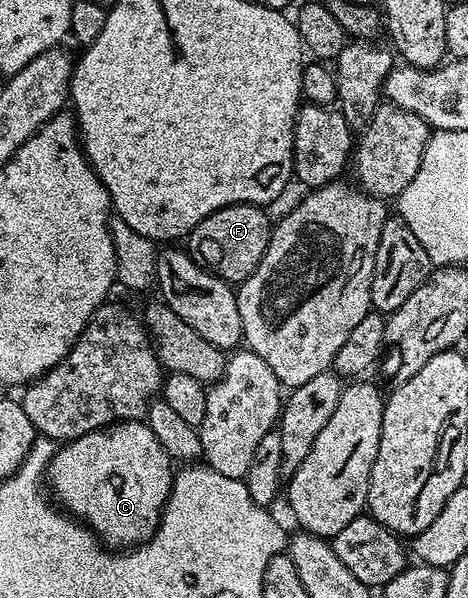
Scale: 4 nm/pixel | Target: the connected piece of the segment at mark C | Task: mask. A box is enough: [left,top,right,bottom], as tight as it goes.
[46,420,174,550]

